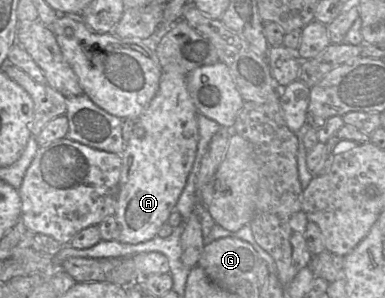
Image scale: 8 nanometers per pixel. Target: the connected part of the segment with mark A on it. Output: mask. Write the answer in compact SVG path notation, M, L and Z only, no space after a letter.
M162 72L159 89L137 118L121 154L119 193L114 215L119 224L117 241L127 244L149 241L168 222L195 160L199 140L198 113L187 89L186 75Z

